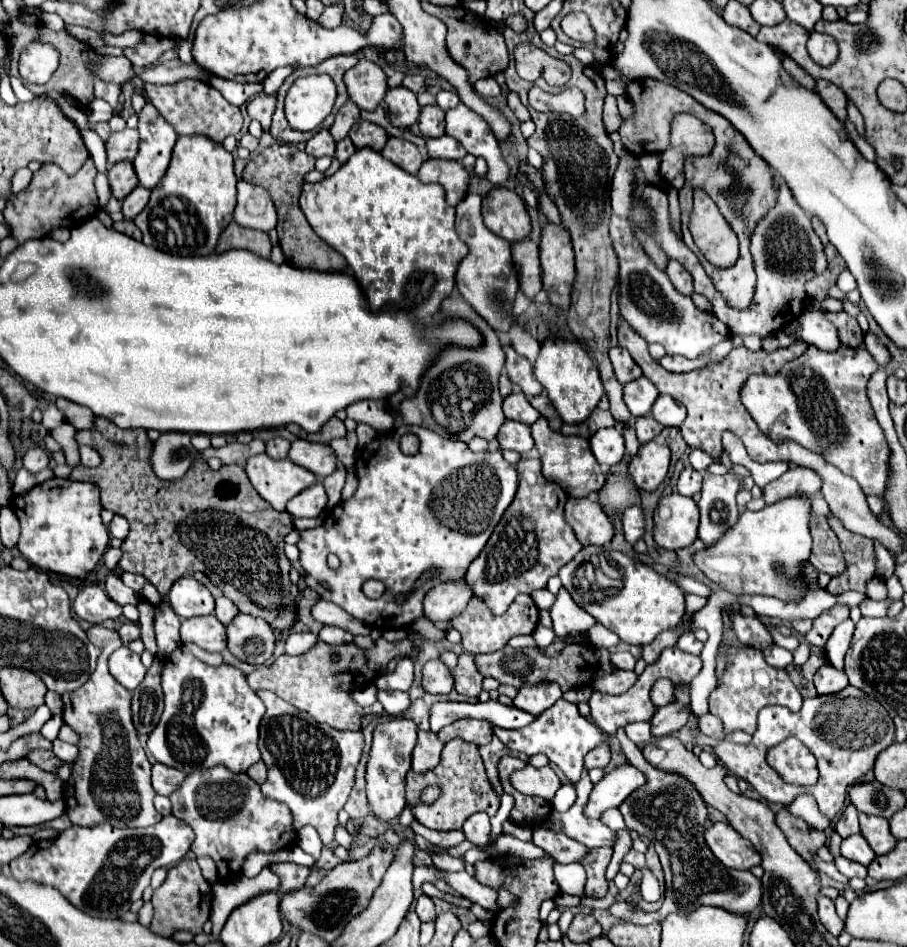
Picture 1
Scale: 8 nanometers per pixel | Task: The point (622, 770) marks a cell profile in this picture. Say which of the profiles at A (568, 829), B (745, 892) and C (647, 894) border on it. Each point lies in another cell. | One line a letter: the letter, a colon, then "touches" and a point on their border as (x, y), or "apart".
A: touches (586, 804)
B: touches (640, 786)
C: apart

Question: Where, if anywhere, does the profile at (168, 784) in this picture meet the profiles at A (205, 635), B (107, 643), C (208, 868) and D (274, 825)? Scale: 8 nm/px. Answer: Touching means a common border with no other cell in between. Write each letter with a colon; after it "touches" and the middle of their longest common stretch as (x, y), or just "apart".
A: apart
B: touches (151, 781)
C: apart
D: touches (178, 786)

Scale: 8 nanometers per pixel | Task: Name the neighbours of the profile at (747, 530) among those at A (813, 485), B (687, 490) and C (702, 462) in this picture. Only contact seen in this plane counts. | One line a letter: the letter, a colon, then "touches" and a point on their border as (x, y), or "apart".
A: touches (787, 498)
B: apart
C: apart

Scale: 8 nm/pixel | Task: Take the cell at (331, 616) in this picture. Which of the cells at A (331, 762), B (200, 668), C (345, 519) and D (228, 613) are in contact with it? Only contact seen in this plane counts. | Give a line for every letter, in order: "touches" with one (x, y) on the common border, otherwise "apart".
A: apart
B: apart
C: touches (346, 611)
D: apart

